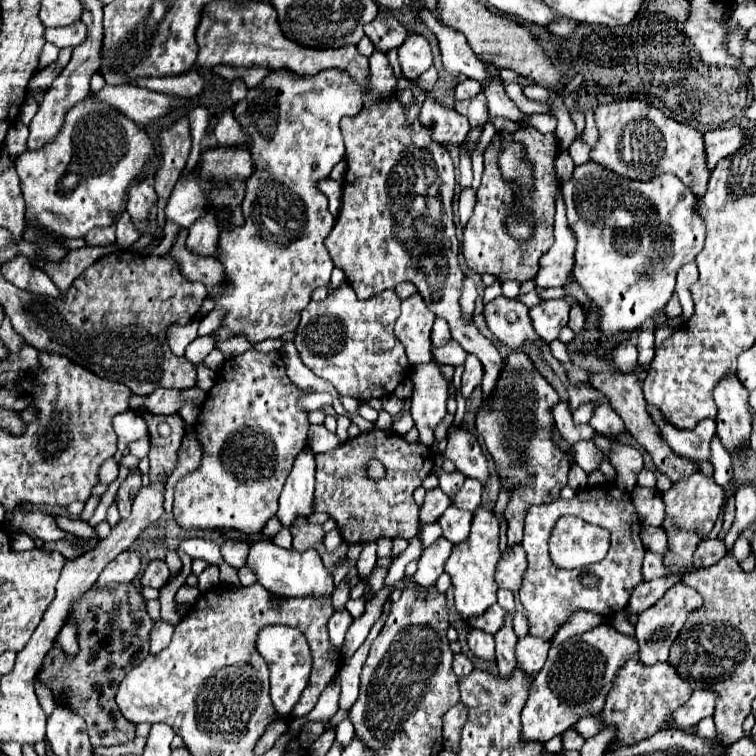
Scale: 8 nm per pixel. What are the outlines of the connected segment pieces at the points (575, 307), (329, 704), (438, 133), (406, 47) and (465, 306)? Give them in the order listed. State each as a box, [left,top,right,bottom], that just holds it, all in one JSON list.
[[570,304,586,334],[308,678,340,724],[420,94,470,144],[398,30,432,80],[460,278,476,316]]

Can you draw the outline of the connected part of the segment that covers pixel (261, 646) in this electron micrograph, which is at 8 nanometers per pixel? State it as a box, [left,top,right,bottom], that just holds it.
[256,626,312,718]

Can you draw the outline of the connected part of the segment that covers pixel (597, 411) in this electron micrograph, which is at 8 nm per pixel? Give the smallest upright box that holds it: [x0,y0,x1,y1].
[588,404,624,438]

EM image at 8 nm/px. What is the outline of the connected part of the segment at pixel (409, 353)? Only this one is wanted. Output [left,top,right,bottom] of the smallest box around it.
[394,294,434,366]

